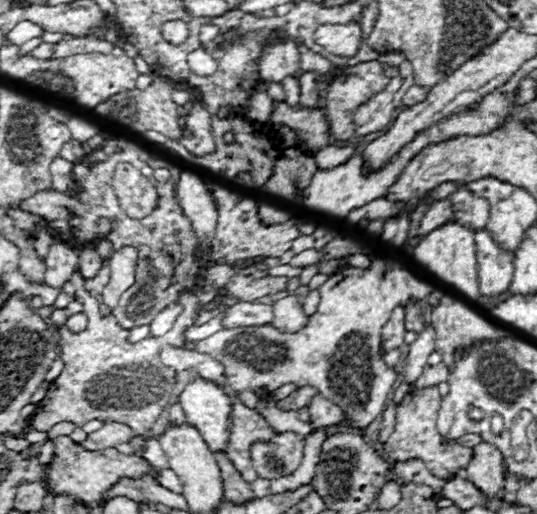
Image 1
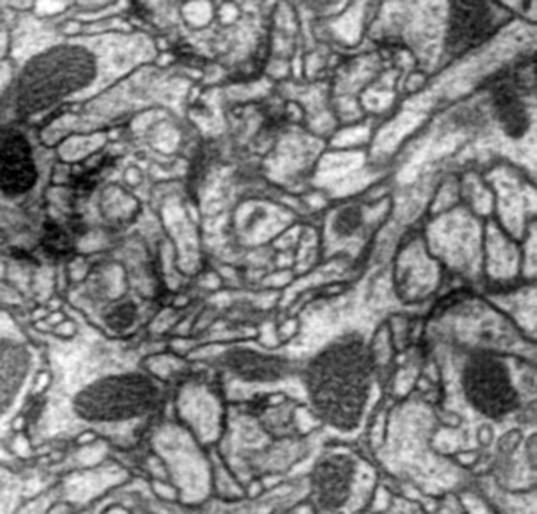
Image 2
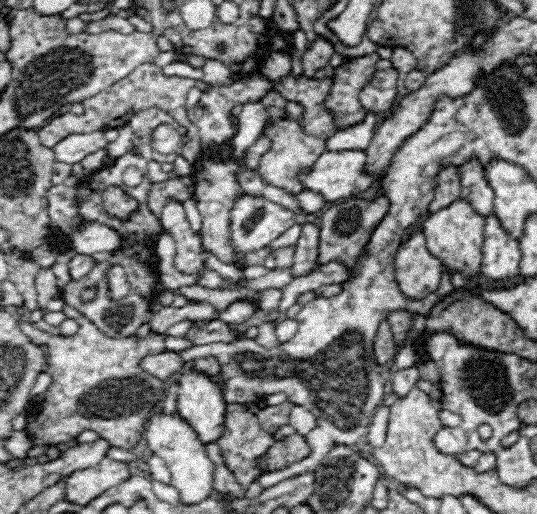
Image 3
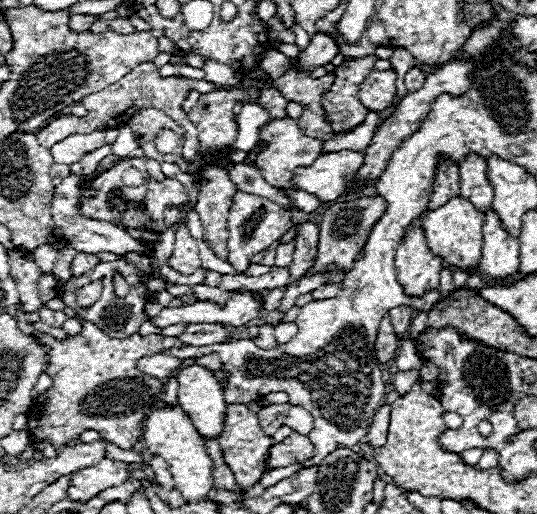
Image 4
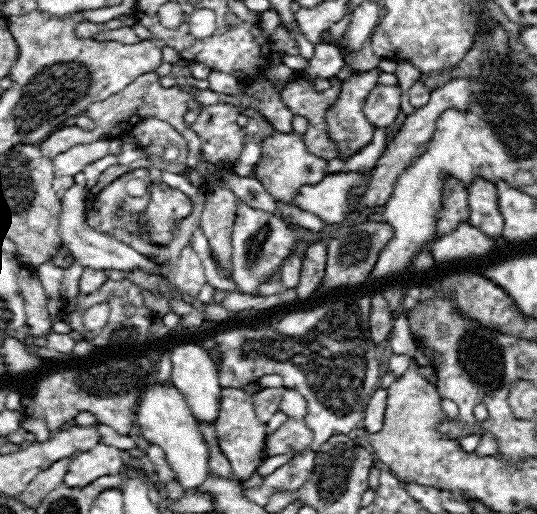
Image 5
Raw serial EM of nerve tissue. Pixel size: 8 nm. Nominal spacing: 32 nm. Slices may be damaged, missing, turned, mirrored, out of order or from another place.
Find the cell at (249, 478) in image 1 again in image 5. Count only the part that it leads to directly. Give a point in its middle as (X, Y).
(241, 436)

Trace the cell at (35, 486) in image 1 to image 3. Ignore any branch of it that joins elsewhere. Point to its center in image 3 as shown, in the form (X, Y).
(35, 512)

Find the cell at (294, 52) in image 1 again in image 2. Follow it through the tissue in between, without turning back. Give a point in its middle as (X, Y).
(283, 42)

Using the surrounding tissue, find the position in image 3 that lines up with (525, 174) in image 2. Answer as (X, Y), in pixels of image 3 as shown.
(525, 174)

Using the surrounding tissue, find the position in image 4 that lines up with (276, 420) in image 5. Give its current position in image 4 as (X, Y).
(281, 434)

